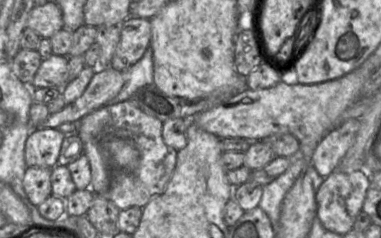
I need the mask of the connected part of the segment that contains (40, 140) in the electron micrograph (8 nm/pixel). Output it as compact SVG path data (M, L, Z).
M34 128L25 145L25 161L28 167L53 168L58 164L65 134L58 128Z

